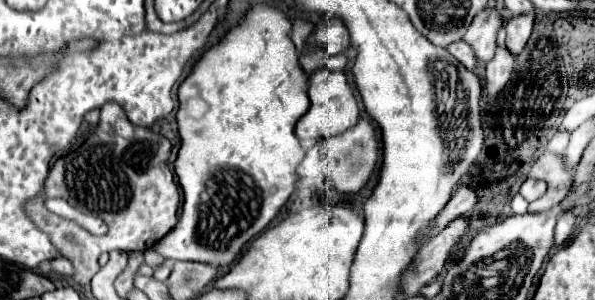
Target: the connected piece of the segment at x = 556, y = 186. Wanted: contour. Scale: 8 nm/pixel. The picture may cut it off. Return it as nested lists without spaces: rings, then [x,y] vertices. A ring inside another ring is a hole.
[[[554,154],[542,155],[532,165],[527,177],[544,179],[548,183],[548,189],[543,199],[531,203],[531,207],[528,207],[528,213],[545,211],[550,209],[552,205],[562,203],[568,197],[568,193],[570,193],[576,169],[577,166],[574,166],[572,171],[568,171],[566,165],[564,165],[563,156]]]

